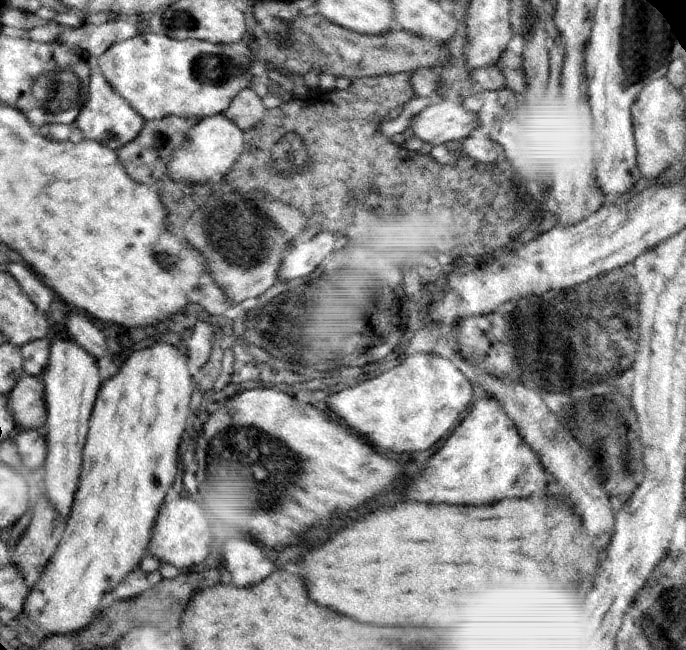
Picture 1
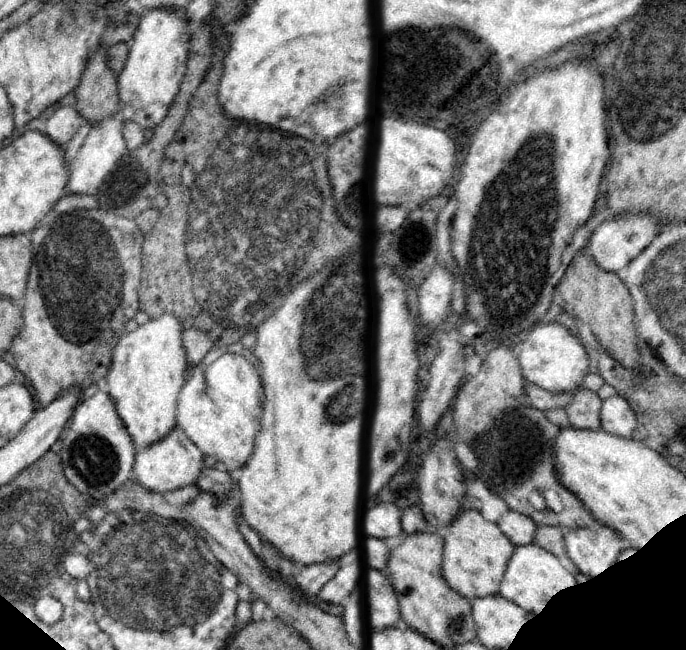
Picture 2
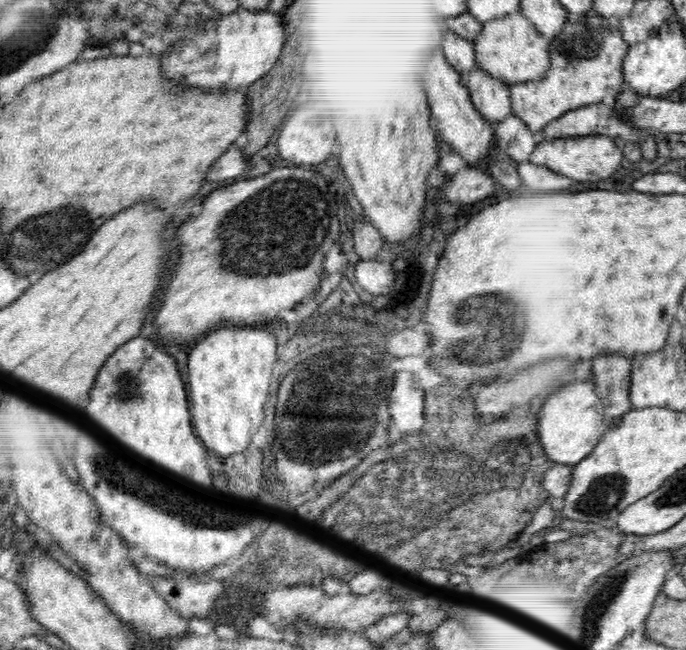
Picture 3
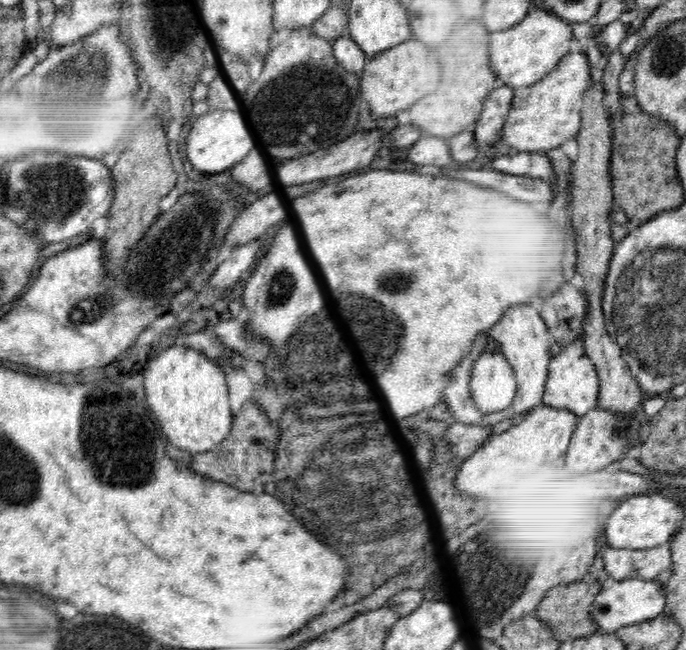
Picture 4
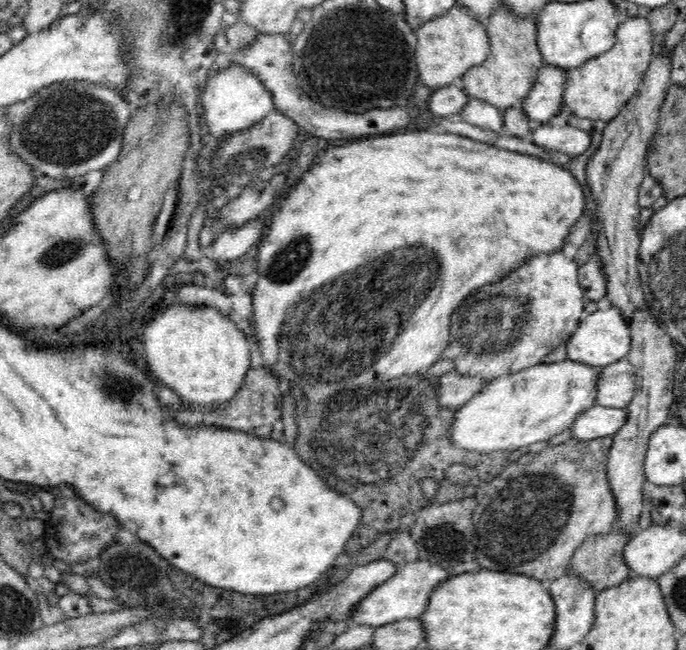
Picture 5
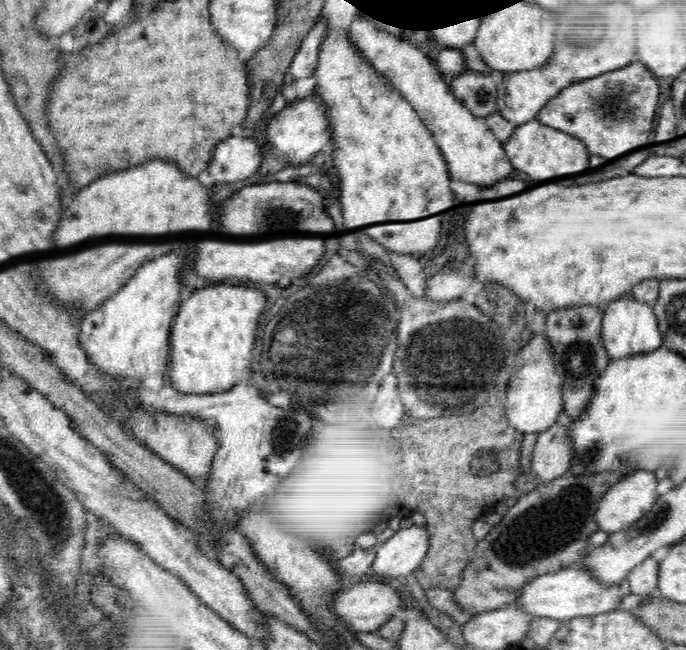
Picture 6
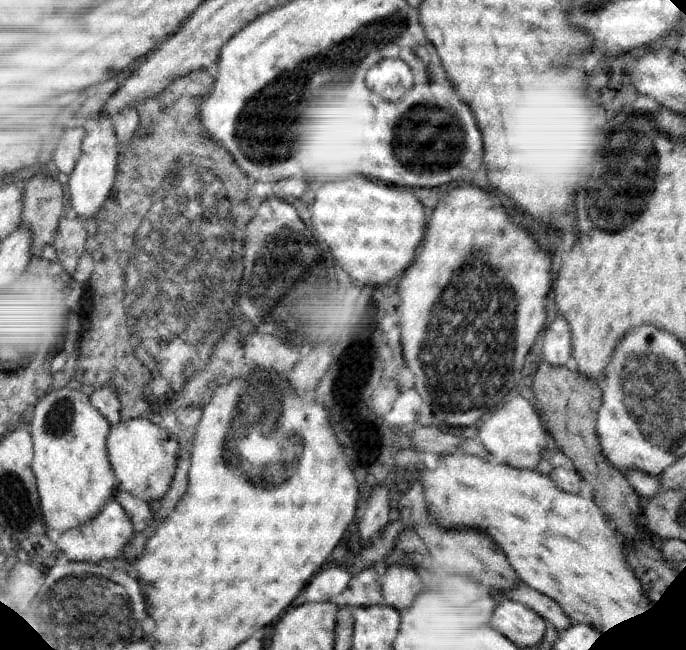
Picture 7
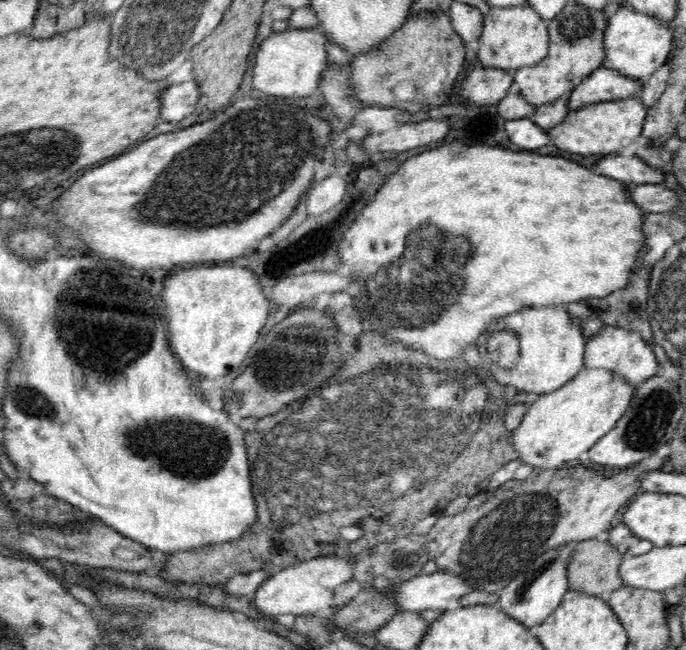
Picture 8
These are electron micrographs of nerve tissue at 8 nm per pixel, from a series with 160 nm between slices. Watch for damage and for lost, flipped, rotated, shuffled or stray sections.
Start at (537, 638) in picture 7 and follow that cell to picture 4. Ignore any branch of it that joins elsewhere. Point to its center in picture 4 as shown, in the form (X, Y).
(299, 1)

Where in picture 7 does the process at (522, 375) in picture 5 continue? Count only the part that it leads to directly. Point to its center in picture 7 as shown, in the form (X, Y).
(74, 479)

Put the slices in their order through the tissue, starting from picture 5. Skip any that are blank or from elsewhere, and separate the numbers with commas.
5, 4, 2, 8, 7, 3, 1, 6

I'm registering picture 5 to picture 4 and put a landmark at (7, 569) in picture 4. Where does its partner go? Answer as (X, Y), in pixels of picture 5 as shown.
(36, 487)

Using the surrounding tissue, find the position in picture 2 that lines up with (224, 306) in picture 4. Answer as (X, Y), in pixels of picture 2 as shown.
(421, 233)

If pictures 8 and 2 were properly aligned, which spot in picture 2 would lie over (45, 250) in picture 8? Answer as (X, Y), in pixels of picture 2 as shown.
(546, 72)

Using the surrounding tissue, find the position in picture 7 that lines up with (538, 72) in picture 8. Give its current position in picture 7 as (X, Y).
(381, 623)

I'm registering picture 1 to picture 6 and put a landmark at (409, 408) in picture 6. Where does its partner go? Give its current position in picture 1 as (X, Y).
(306, 229)

